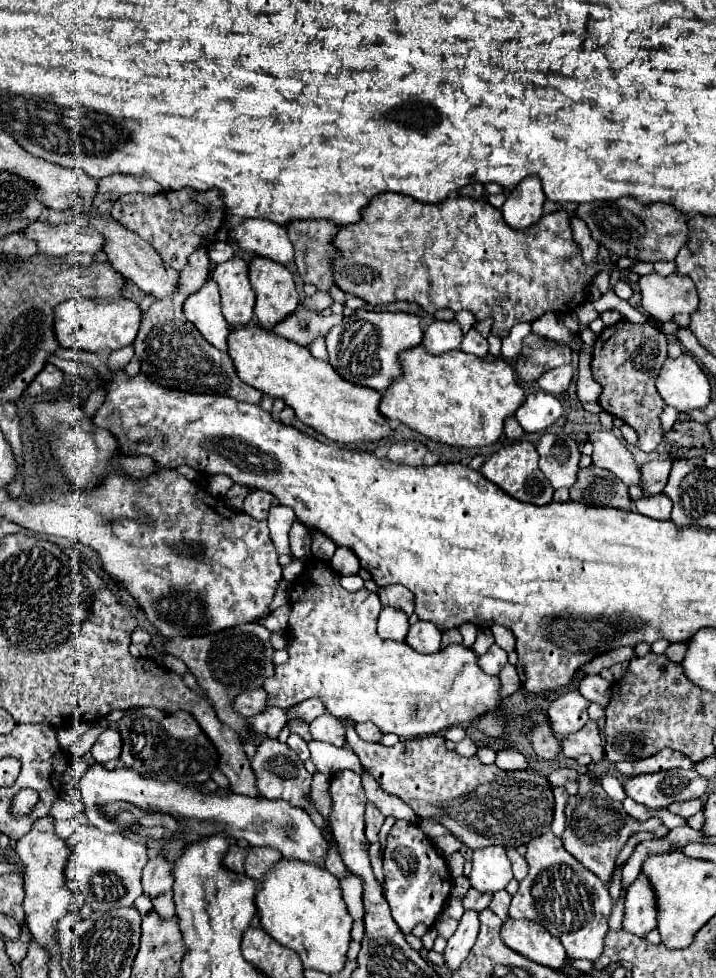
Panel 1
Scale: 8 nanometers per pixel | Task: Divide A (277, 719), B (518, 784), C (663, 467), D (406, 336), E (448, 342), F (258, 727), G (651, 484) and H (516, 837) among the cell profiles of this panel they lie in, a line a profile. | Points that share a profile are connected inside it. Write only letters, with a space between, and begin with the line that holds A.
A F
B H
C G
D
E

